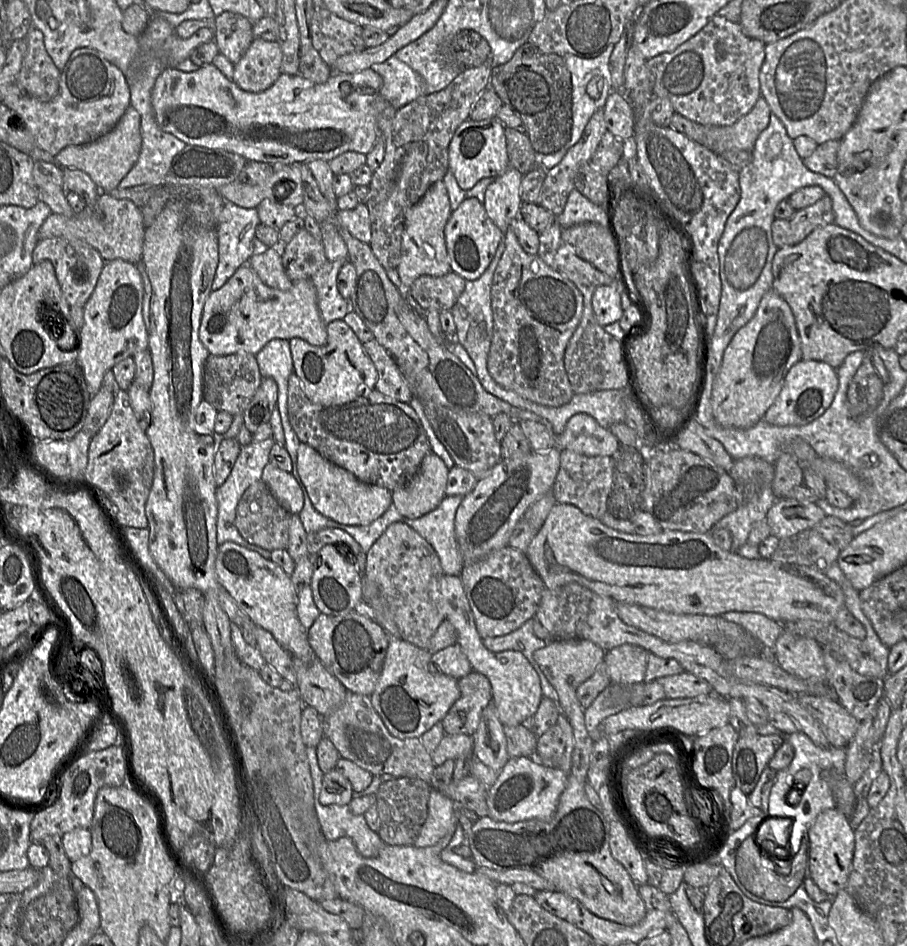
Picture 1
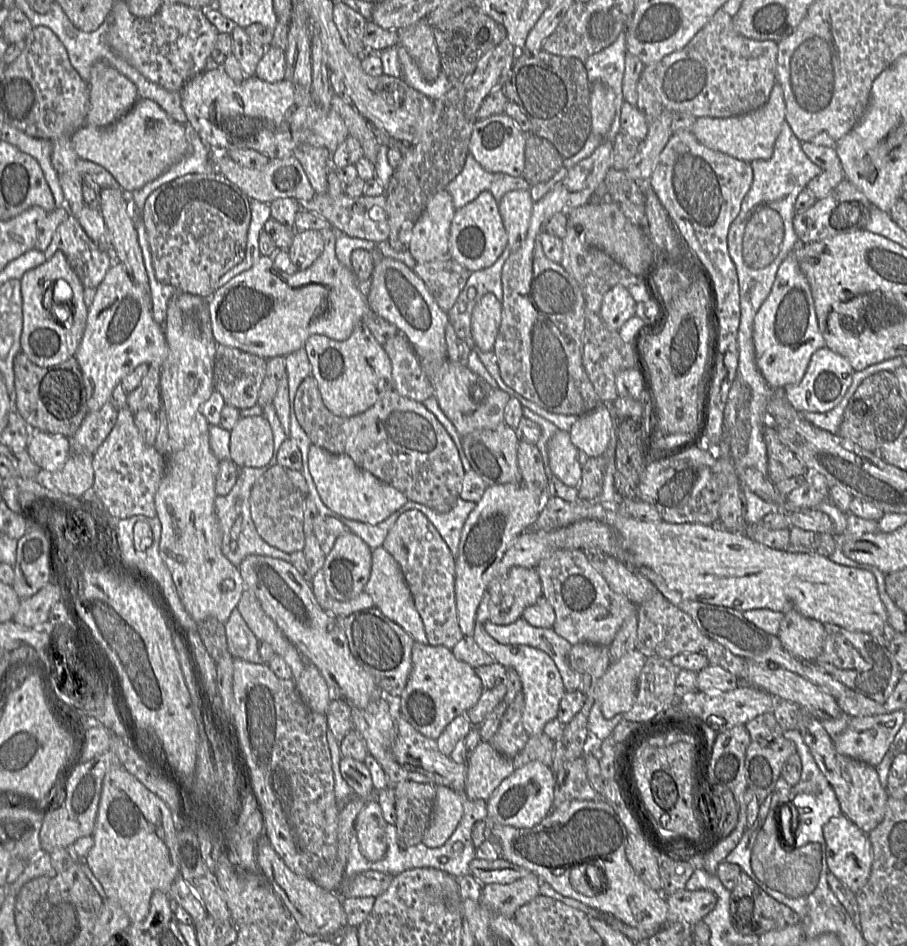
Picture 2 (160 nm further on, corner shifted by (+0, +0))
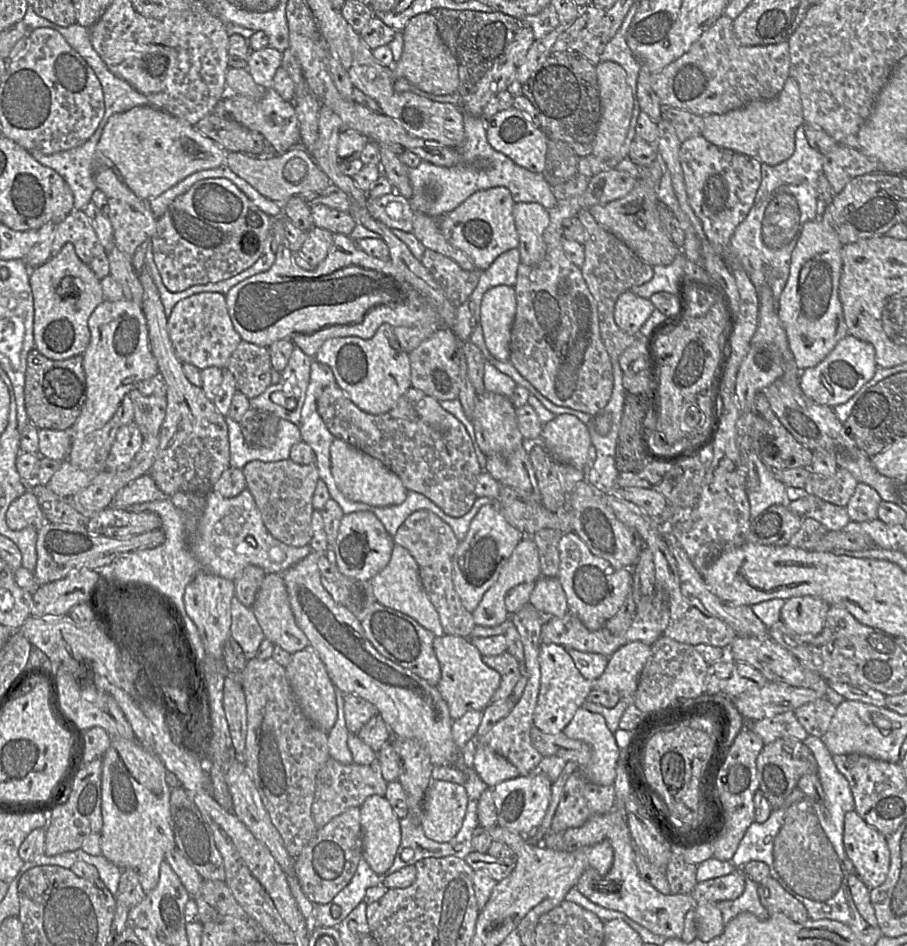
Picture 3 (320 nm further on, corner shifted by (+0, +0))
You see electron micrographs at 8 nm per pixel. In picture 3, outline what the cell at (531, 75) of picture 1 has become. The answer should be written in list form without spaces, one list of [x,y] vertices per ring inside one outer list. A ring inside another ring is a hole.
[[[575,51],[551,53],[518,90],[536,109],[539,116],[537,127],[547,138],[567,144],[580,158],[592,154],[601,118],[600,91],[595,66]]]

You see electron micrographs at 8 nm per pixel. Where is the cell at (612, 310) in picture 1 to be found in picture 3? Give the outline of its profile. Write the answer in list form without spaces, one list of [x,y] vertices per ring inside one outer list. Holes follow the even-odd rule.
[[[628,290],[615,302],[614,320],[622,331],[635,336],[654,310],[649,299],[641,298]]]

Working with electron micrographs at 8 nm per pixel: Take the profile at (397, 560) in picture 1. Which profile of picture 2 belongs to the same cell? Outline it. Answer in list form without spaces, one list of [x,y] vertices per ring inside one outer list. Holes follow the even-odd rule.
[[[419,510],[402,513],[389,530],[382,547],[399,564],[424,624],[427,643],[452,649],[462,638],[456,607],[456,558],[429,519]]]

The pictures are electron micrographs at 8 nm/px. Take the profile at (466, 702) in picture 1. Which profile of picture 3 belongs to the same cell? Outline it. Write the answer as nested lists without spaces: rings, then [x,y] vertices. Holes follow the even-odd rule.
[[[507,651],[495,656],[484,656],[483,661],[501,676],[500,685],[493,694],[490,703],[504,701],[510,697],[520,679],[520,665],[518,661]]]

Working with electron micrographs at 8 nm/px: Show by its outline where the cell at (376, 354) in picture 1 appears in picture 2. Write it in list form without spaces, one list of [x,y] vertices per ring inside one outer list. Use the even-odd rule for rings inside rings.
[[[398,333],[389,339],[383,348],[391,361],[394,391],[421,403],[433,396],[433,387],[405,335]]]

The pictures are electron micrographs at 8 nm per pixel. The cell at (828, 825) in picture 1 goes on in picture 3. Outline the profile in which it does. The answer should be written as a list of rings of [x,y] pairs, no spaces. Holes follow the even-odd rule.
[[[850,811],[844,817],[843,844],[854,872],[866,887],[872,890],[883,884],[890,866],[886,837]]]

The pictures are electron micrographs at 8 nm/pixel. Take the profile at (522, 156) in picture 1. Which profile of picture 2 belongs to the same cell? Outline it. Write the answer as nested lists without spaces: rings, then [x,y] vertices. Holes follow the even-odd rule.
[[[532,132],[526,133],[522,177],[530,186],[551,179],[563,167],[563,161],[564,158],[552,143]]]

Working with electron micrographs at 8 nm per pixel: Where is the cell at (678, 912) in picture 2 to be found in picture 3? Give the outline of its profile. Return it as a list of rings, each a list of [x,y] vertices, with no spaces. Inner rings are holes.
[[[737,869],[735,872],[697,883],[690,895],[696,903],[718,903],[724,900],[734,900],[739,897],[746,885],[746,875]]]

